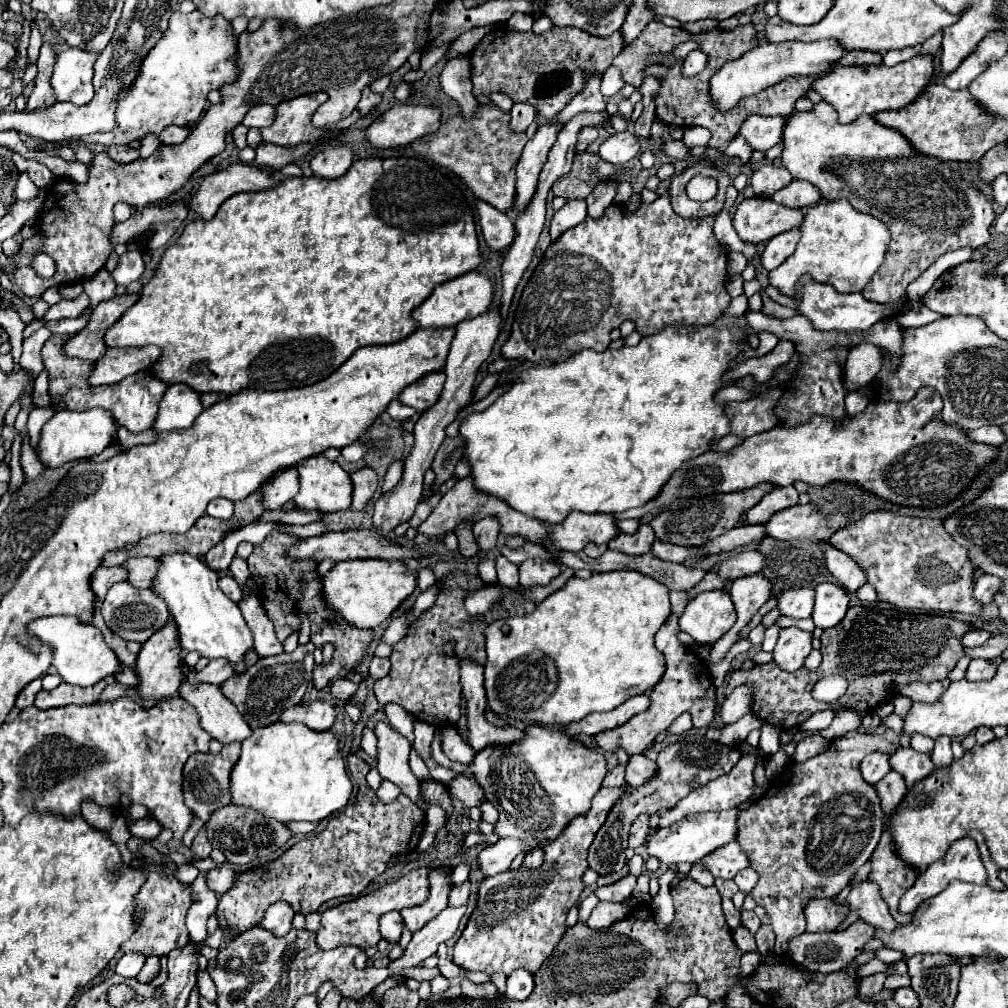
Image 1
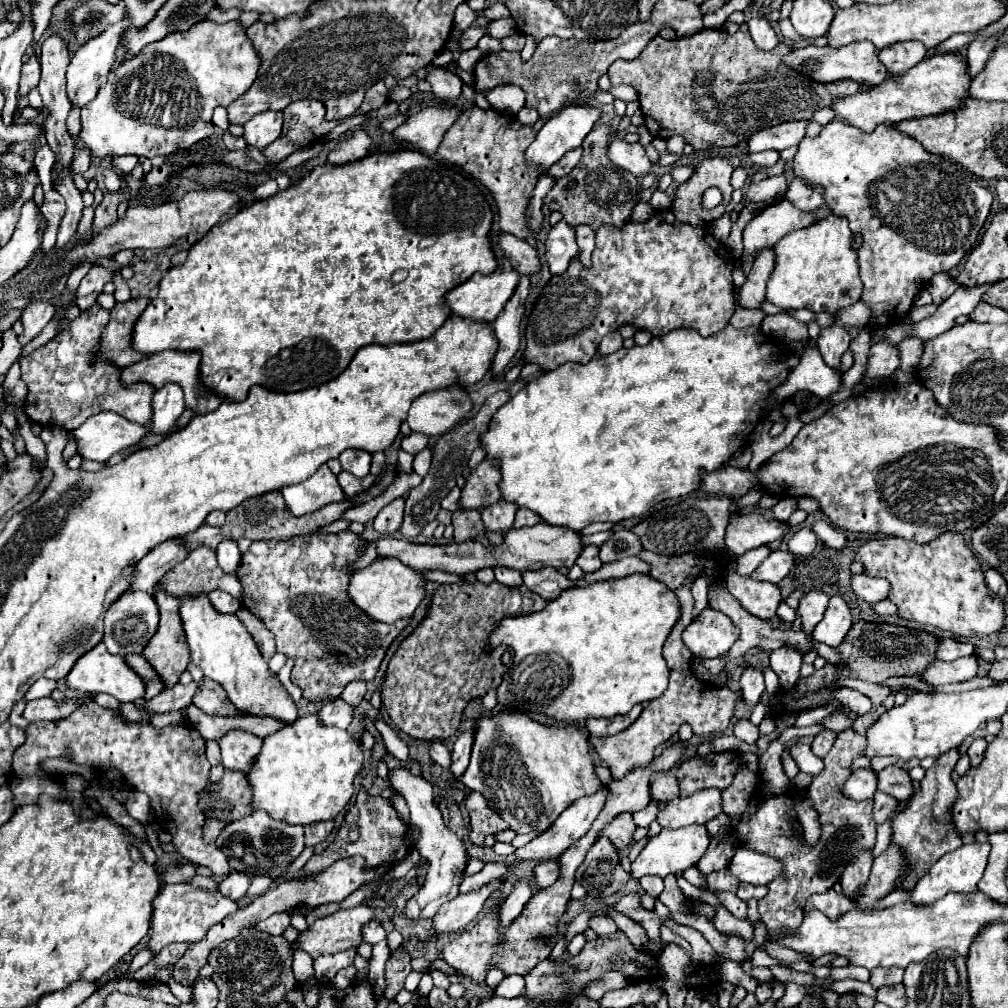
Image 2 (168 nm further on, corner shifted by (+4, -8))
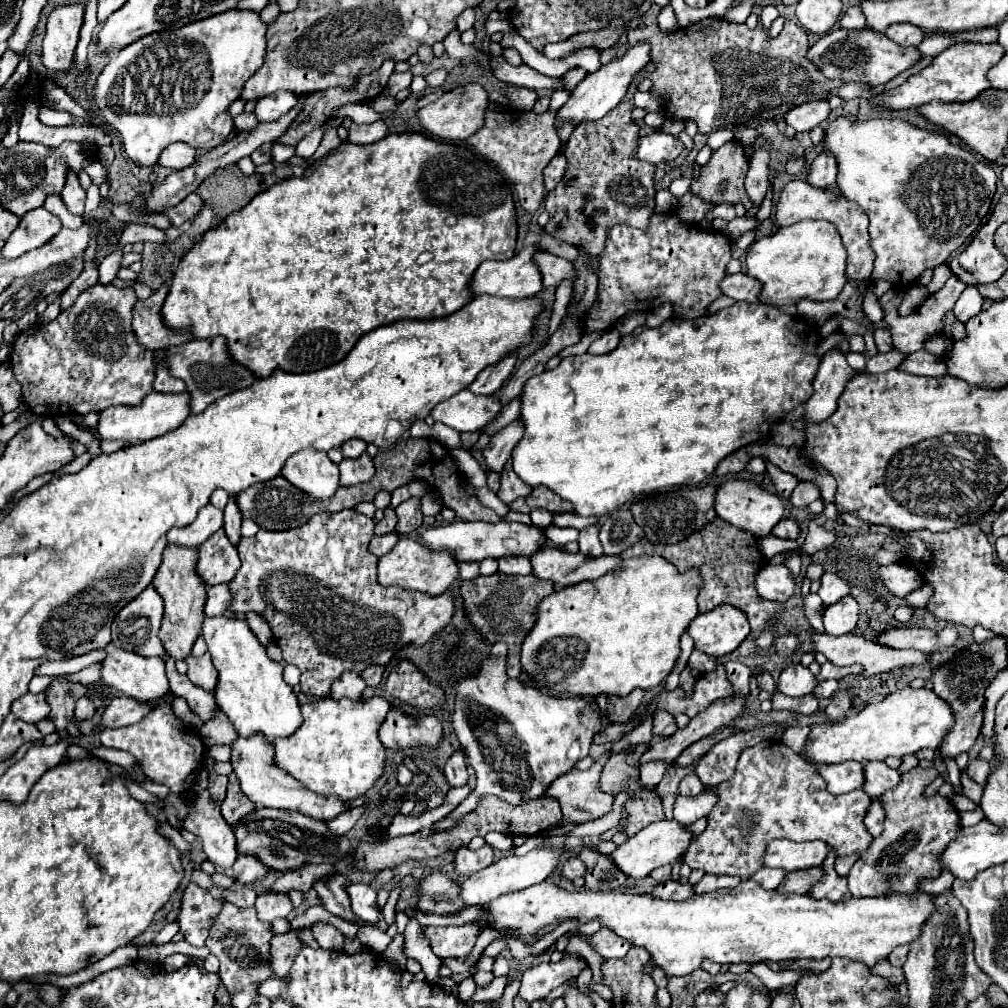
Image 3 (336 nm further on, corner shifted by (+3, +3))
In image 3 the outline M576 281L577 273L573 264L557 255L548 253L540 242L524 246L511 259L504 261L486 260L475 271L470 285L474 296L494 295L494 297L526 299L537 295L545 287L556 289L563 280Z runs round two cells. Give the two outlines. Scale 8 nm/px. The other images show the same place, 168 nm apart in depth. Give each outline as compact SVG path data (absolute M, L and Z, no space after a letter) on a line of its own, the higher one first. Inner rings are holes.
M540 242L532 245L524 246L511 259L504 261L486 260L479 265L475 271L470 285L470 291L474 296L478 295L494 295L494 297L526 299L537 295L542 289L543 280L541 270L537 267L534 256L540 251L545 251L544 245Z
M547 250L536 253L534 261L541 270L545 288L556 289L564 279L572 282L577 280L577 273L573 264L561 257L557 257L557 255L548 253Z

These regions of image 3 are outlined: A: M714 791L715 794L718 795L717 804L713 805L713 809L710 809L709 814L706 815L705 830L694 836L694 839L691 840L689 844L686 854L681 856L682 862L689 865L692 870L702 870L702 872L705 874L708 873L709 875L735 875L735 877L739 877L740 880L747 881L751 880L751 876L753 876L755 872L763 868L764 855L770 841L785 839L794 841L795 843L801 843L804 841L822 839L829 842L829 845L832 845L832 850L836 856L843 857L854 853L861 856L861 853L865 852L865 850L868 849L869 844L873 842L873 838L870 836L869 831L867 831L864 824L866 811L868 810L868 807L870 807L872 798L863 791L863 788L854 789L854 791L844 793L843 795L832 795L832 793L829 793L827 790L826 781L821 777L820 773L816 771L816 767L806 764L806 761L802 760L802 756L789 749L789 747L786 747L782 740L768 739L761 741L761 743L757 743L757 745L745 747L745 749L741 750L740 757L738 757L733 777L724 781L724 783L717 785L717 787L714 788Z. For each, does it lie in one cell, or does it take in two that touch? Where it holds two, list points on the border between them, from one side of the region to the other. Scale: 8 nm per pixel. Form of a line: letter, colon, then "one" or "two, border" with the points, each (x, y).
A: one

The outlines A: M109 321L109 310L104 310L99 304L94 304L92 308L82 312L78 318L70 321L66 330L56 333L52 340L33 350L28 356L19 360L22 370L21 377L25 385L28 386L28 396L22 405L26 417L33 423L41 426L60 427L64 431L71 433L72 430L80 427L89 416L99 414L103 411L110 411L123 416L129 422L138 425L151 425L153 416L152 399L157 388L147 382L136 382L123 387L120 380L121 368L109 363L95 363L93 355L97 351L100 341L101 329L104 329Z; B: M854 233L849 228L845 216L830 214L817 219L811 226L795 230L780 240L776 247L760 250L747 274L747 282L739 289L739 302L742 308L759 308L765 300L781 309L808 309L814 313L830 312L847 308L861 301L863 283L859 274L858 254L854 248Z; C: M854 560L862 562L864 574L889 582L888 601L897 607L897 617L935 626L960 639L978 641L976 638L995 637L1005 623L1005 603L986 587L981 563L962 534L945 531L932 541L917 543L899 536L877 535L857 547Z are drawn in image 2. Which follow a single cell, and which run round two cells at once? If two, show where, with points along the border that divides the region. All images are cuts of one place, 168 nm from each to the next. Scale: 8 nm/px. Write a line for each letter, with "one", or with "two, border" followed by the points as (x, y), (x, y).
A: one
B: two, border (773, 249), (775, 265), (765, 285), (765, 299)
C: one

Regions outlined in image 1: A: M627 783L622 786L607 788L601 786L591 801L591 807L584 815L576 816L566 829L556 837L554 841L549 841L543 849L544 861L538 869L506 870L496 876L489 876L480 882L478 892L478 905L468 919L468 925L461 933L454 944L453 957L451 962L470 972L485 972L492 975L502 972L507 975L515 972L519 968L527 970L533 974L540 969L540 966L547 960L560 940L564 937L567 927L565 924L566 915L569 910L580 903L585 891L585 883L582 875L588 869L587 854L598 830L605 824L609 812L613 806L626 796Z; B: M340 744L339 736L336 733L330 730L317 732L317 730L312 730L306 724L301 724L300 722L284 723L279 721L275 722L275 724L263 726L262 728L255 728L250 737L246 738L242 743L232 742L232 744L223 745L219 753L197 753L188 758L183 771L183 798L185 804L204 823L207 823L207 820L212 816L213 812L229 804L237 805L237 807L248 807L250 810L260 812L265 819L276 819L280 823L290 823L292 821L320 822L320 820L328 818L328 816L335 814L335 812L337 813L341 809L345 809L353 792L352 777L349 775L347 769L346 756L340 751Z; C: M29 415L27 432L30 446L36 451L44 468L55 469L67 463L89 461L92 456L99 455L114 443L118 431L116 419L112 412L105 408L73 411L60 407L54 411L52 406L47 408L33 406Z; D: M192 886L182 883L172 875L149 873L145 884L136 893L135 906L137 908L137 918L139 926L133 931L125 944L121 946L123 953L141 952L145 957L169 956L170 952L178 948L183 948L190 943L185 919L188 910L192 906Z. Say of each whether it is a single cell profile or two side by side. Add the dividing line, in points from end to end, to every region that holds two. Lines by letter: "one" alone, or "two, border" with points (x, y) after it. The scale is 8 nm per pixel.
A: one
B: two, border (241, 743), (240, 755), (230, 772), (229, 792), (232, 803)
C: two, border (55, 411), (53, 416), (40, 429), (36, 450)
D: one

